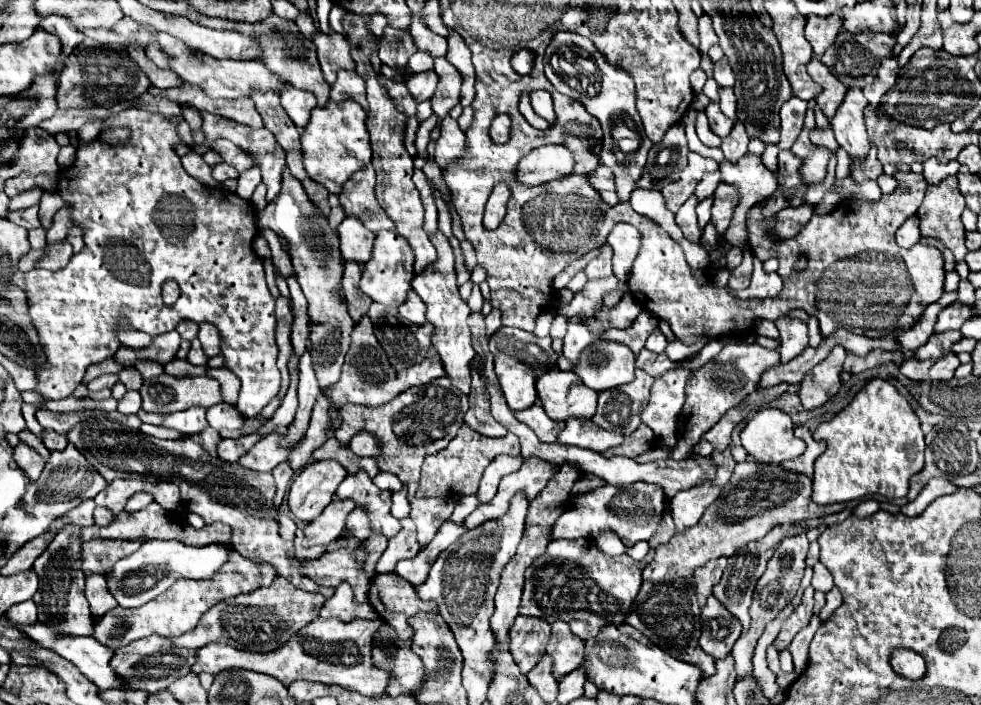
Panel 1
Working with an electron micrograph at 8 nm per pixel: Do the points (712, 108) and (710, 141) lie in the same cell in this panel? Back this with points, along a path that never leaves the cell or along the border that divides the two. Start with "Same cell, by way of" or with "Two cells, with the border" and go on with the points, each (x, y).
Two cells, with the border (705, 110), (706, 115), (708, 117), (708, 121), (710, 123), (710, 129), (712, 129), (712, 131), (722, 139)

